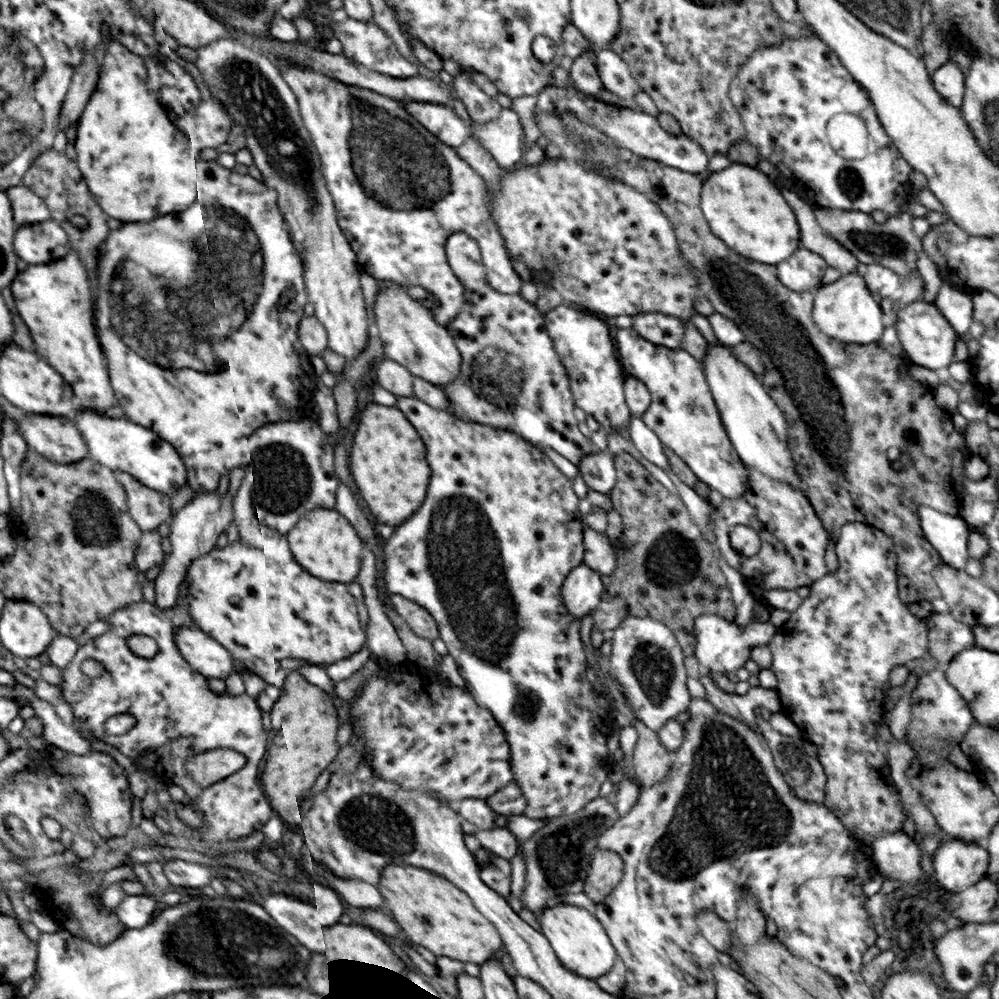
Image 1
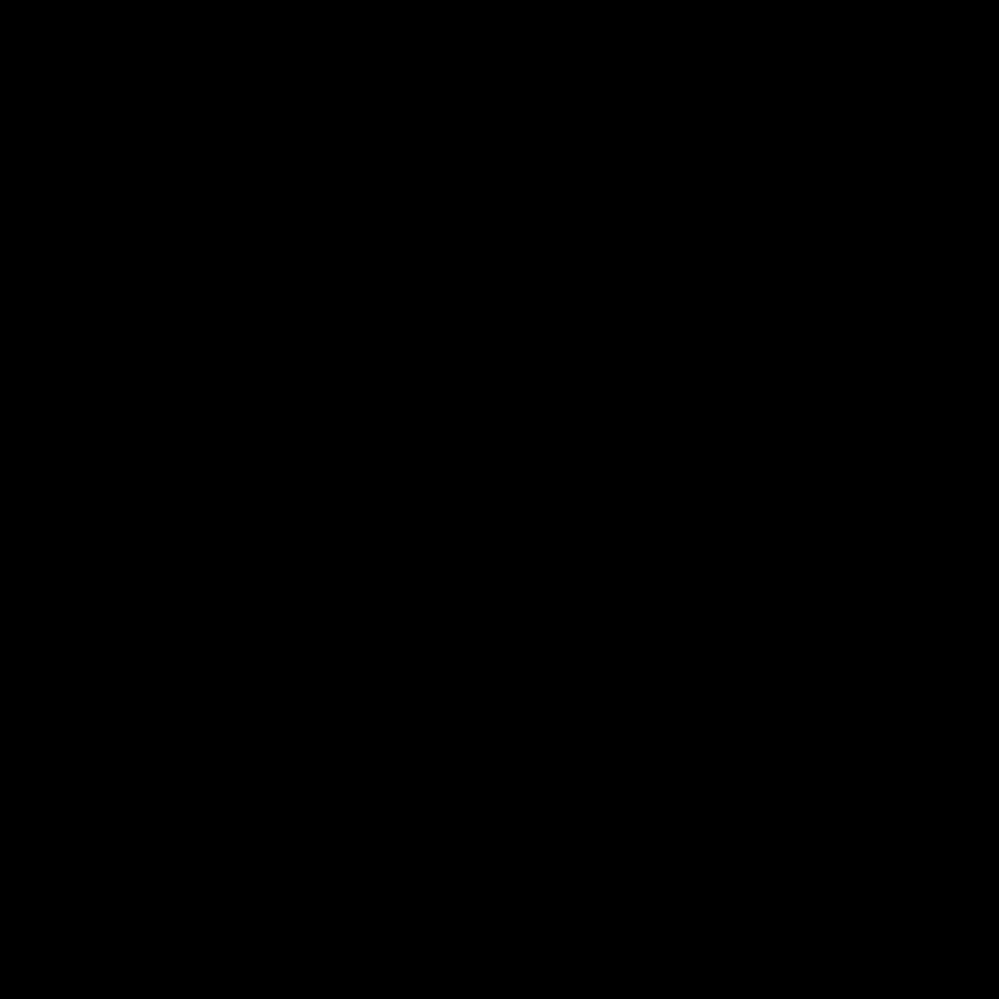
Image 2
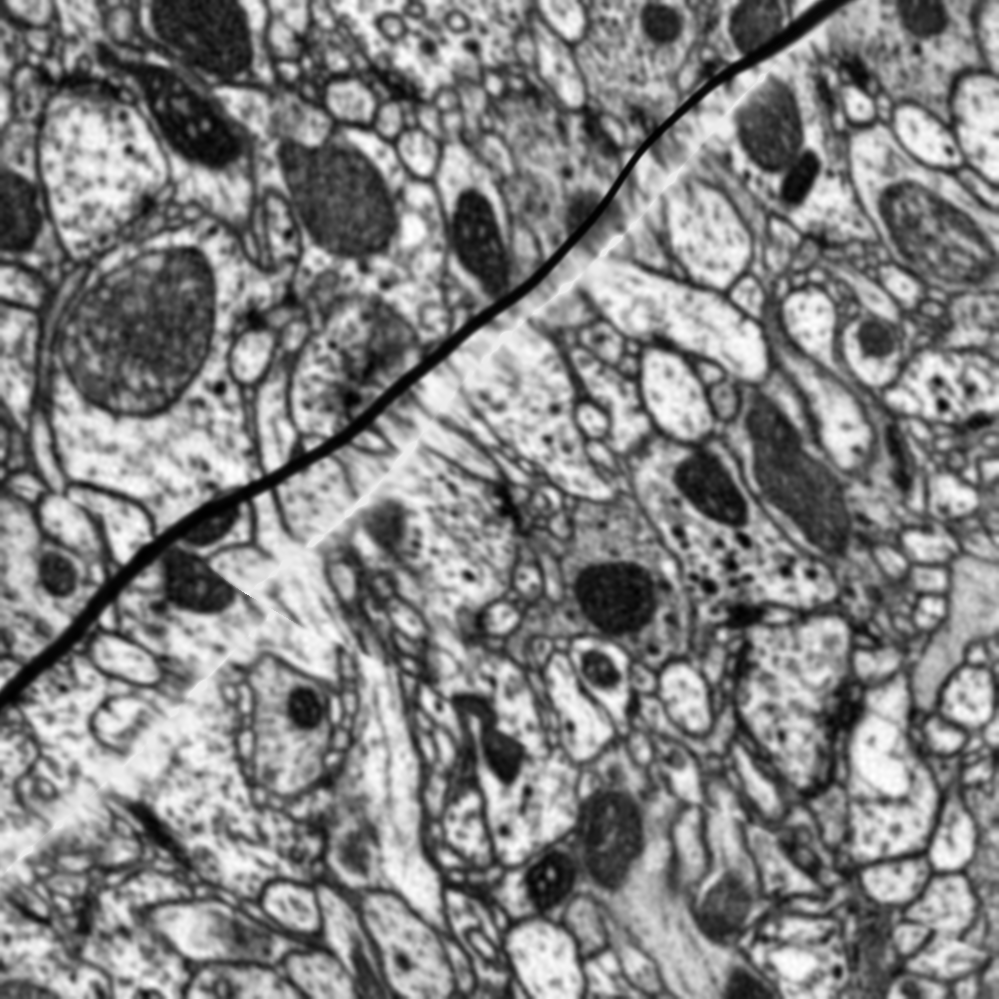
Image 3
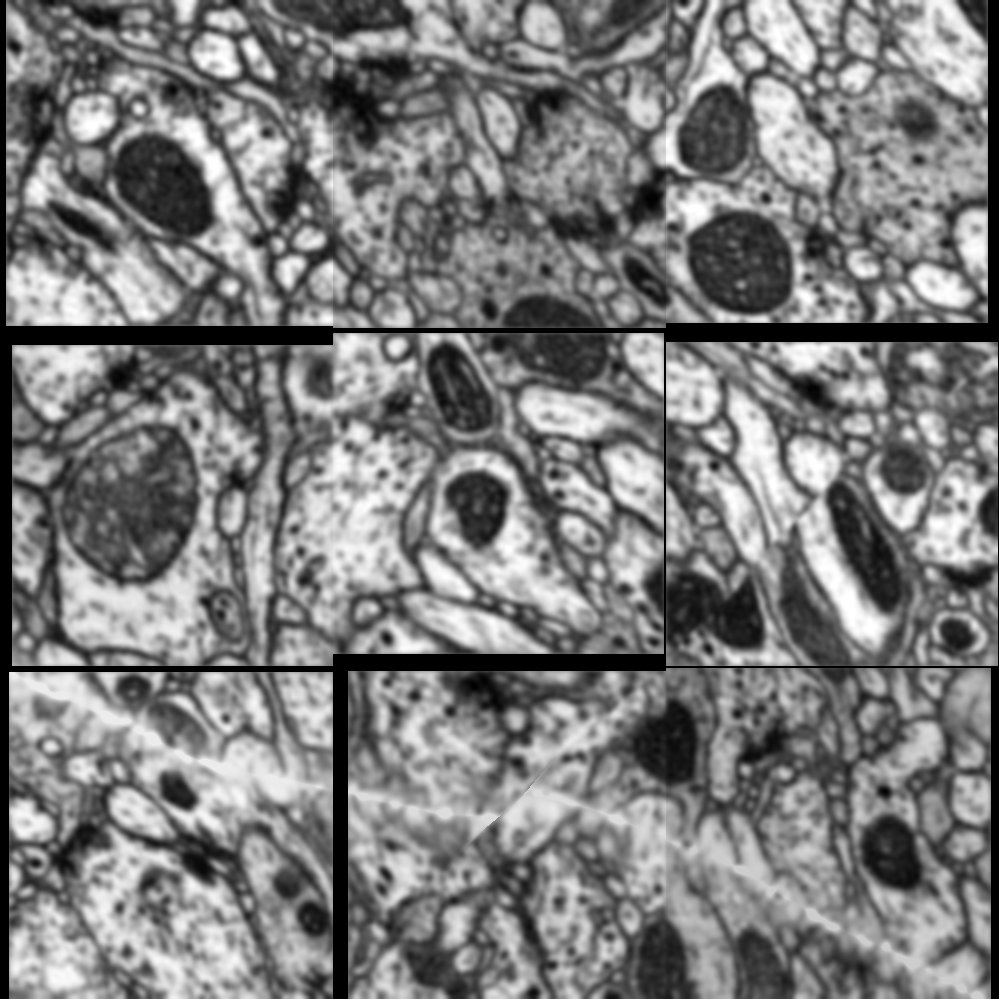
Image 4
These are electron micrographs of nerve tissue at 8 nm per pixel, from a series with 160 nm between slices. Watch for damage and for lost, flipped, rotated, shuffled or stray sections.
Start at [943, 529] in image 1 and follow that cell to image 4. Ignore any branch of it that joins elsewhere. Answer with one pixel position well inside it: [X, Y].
[932, 678]

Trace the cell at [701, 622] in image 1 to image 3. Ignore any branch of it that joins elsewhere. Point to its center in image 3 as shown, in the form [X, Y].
[684, 690]

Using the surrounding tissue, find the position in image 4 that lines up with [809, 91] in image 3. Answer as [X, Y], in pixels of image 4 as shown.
[793, 239]

